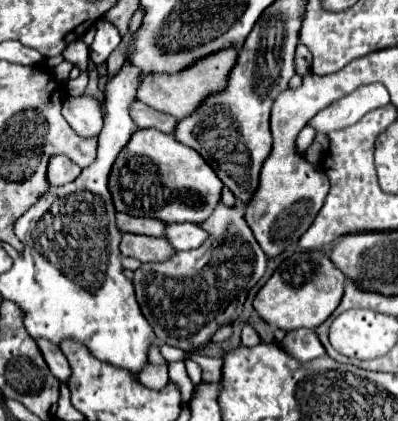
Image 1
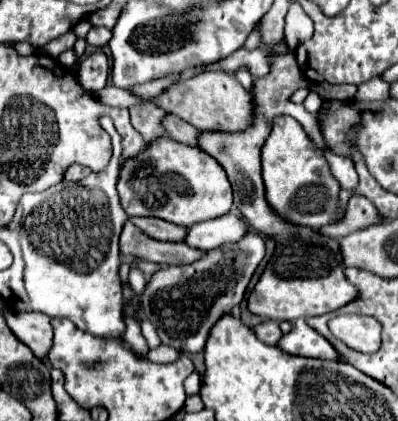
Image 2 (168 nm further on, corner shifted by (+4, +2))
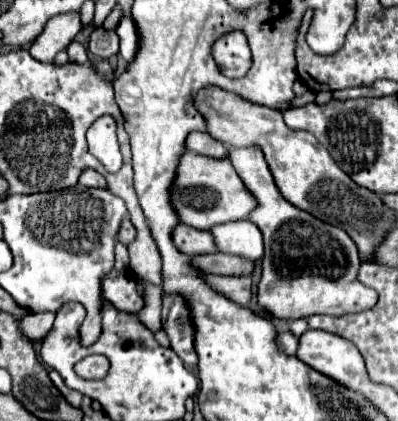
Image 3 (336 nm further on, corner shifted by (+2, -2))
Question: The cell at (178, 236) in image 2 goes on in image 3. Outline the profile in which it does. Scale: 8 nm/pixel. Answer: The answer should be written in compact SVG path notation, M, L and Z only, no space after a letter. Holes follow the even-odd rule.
M178 224L174 230L174 244L180 252L196 256L196 254L216 254L218 248L214 248L214 236L210 236L210 230L198 230L188 224Z

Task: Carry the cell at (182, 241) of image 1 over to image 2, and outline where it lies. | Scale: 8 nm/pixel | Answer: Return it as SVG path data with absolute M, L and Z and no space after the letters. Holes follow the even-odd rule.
M228 212L220 218L206 220L200 224L192 224L188 228L186 244L200 250L212 250L216 246L222 246L224 242L236 242L246 234L246 224L240 216Z

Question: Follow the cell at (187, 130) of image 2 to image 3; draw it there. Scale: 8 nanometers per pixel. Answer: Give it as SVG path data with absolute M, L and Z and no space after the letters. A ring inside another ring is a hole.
M192 132L186 140L186 146L188 150L196 152L196 154L202 154L202 156L210 156L210 158L226 158L226 146L218 140L214 140L210 134L206 132Z

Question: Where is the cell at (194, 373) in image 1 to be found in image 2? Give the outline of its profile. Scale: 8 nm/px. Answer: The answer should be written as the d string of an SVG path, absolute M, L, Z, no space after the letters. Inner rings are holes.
M195 370L184 381L185 392L188 396L199 392L201 387L201 378L197 370Z

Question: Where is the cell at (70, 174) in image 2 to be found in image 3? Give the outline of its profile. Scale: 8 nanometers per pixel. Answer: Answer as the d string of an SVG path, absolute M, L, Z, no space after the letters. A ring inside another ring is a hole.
M86 170L86 172L82 172L80 184L88 186L88 188L108 188L108 186L106 186L106 178L104 178L100 172L96 172L96 170Z

